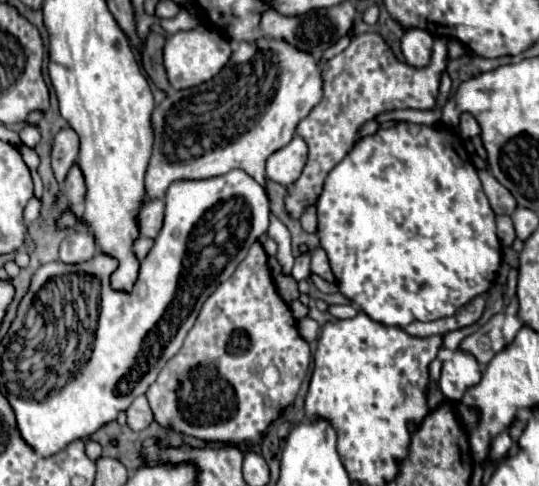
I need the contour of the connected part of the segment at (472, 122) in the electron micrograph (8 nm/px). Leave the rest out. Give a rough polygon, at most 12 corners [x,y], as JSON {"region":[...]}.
{"region":[[470,113],[460,115],[462,137],[480,135],[478,121]]}

